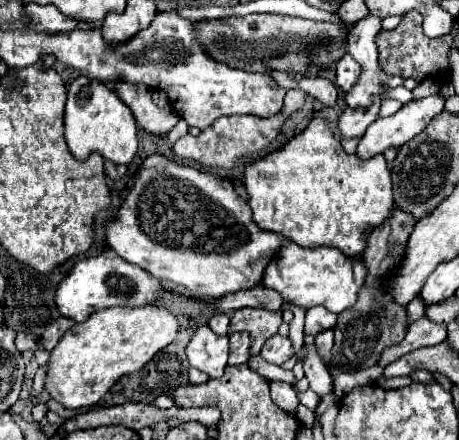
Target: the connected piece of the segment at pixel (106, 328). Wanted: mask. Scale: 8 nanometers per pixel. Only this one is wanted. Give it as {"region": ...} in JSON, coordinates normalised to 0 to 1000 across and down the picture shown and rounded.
{"region":[[[342,689],[224,702],[224,711],[207,711],[207,720],[194,720],[181,739],[163,734],[111,798],[98,884],[111,907],[129,911],[146,930],[198,925],[251,875],[259,857],[307,839],[342,798],[381,775],[386,757],[386,720]]]}

